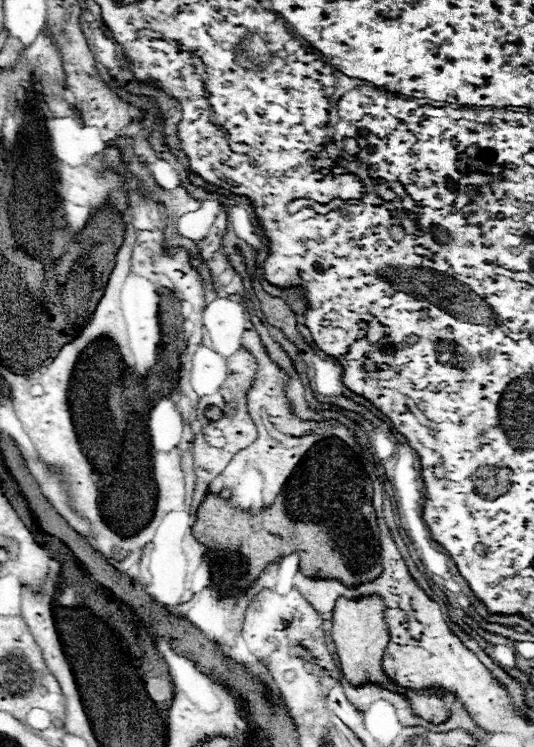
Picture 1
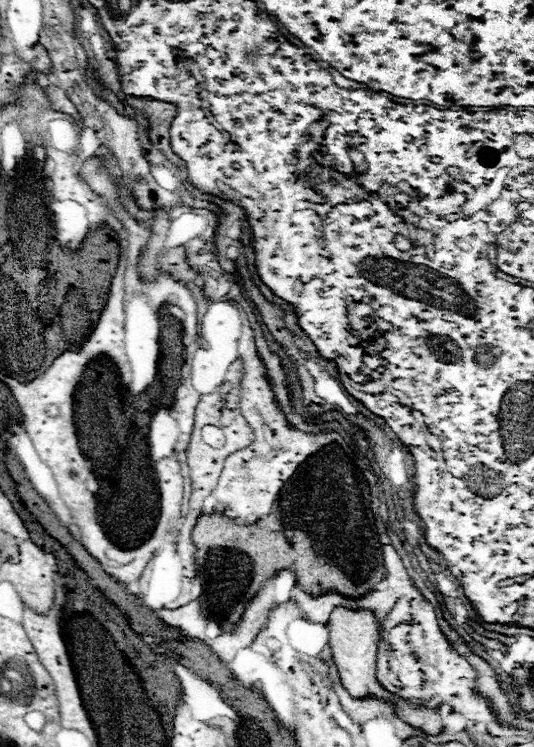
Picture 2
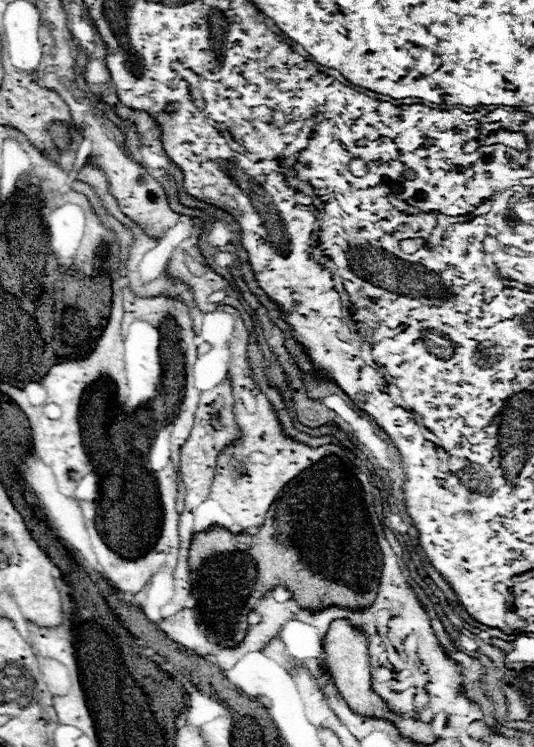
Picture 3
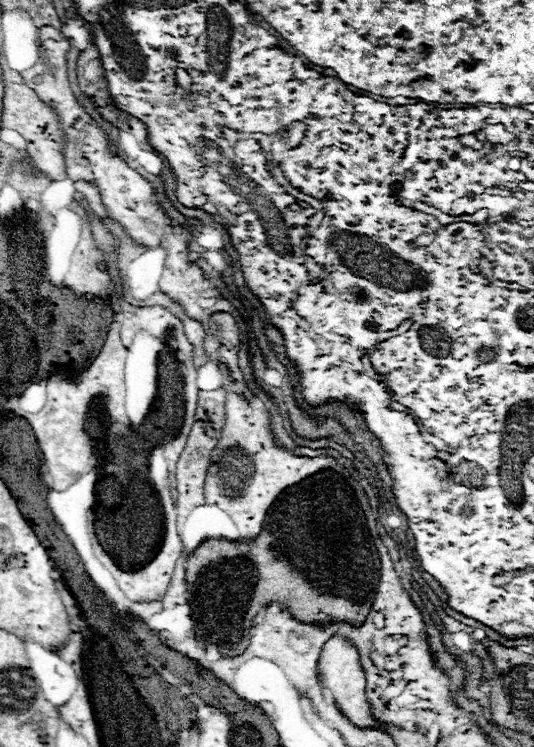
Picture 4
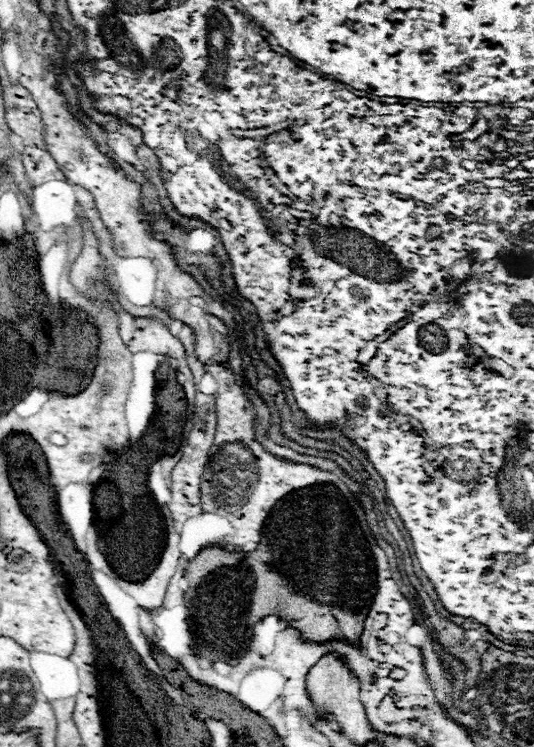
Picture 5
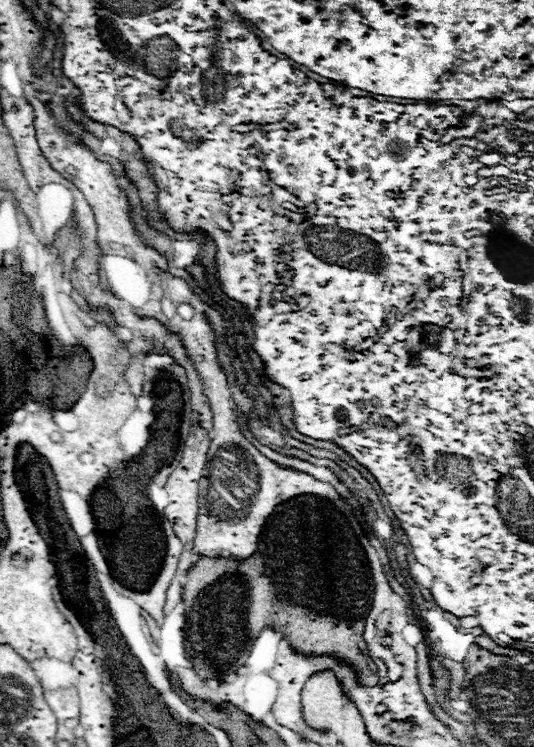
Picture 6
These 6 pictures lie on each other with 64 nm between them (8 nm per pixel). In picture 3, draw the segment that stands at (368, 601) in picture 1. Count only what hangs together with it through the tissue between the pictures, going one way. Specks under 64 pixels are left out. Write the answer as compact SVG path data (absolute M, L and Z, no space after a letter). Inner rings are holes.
M334 620L328 636L324 640L324 662L328 666L328 672L340 692L340 696L346 700L350 710L354 710L360 716L372 716L372 706L376 706L376 694L372 692L370 684L370 664L368 664L368 640L364 634L354 630L346 620Z

